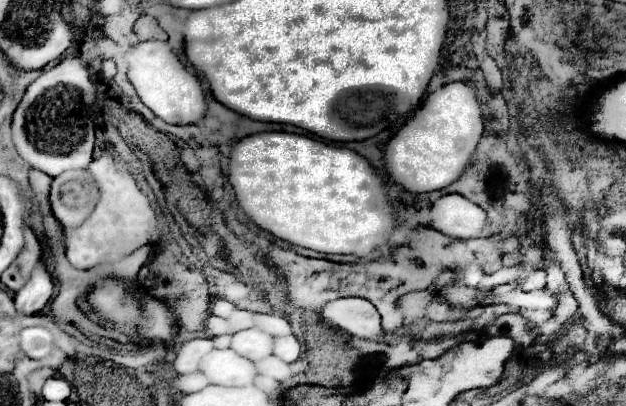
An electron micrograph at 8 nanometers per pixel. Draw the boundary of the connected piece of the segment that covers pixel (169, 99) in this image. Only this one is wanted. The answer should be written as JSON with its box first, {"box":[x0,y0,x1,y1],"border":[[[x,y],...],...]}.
{"box":[127,41,205,125],"border":[[[141,41],[127,55],[127,79],[137,91],[139,99],[163,121],[173,125],[197,123],[205,117],[205,97],[199,79],[187,71],[179,57],[171,51],[167,41]]]}

